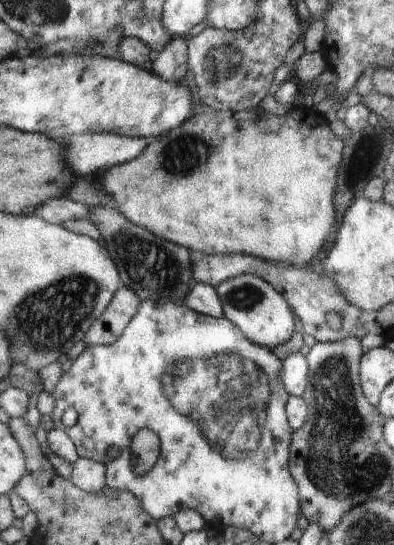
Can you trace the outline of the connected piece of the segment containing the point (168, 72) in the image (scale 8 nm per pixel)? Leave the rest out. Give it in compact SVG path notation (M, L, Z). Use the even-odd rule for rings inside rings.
M172 38L162 52L153 57L152 72L171 82L180 82L188 73L189 53L186 53L186 41Z

